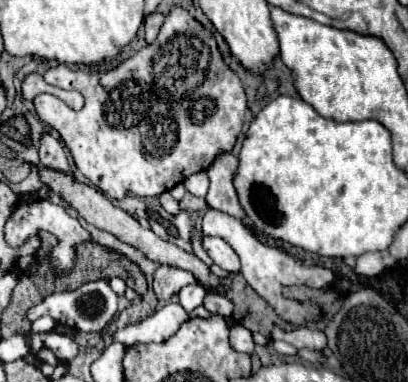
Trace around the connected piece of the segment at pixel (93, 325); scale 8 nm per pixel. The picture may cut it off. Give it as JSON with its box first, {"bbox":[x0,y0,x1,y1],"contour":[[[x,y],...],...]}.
{"bbox":[27,280,119,332],"contour":[[[95,280],[79,286],[77,290],[67,290],[67,292],[57,292],[47,296],[41,304],[33,306],[27,312],[27,320],[37,320],[41,316],[51,316],[55,322],[63,322],[67,326],[73,326],[75,330],[83,332],[101,332],[117,314],[117,300],[119,296],[111,290],[107,280]]]}

